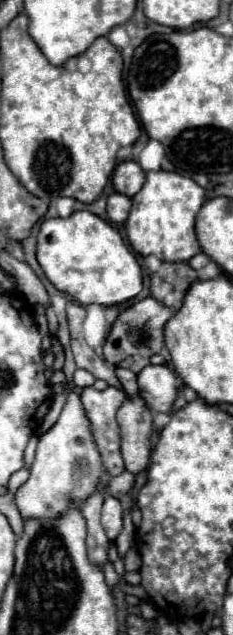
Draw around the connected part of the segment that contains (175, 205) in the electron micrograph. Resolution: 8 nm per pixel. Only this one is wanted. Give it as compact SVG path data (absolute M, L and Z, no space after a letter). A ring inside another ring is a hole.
M147 172L143 188L133 196L133 206L125 222L129 244L135 252L155 254L163 262L189 262L201 246L195 238L195 216L205 202L205 190L191 178L177 172Z

